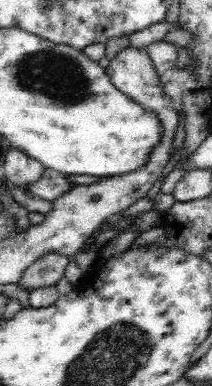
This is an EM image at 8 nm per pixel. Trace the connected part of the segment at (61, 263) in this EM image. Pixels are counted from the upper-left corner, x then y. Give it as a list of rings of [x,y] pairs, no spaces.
[[[46,254],[26,269],[19,285],[27,287],[29,292],[38,287],[55,286],[62,279],[69,259],[60,254]]]

